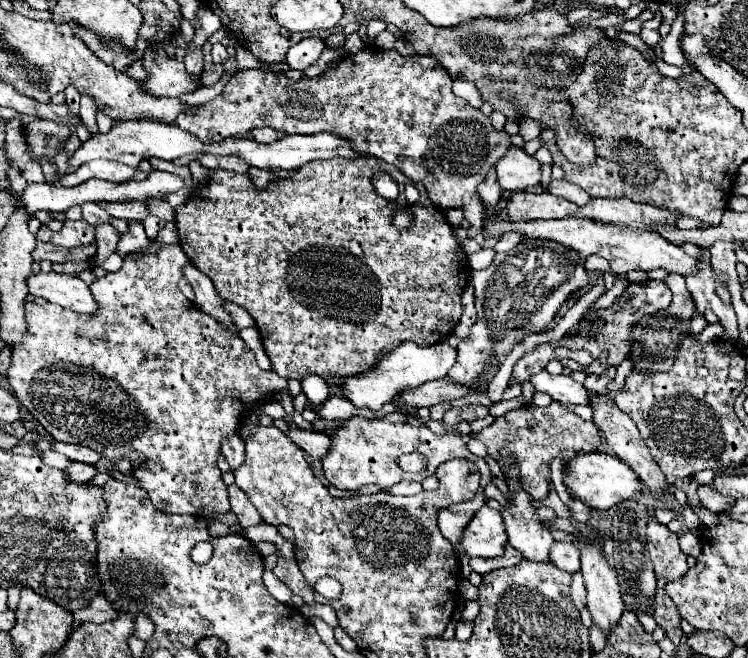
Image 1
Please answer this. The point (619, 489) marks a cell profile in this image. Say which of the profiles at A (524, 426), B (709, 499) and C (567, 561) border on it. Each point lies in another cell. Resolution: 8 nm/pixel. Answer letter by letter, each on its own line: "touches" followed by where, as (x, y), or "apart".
A: touches (579, 452)
B: apart
C: apart

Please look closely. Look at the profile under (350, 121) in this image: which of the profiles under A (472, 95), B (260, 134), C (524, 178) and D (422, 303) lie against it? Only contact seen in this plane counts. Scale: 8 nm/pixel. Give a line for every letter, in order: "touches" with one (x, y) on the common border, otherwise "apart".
A: touches (463, 98)
B: touches (267, 127)
C: touches (503, 155)
D: touches (408, 178)

